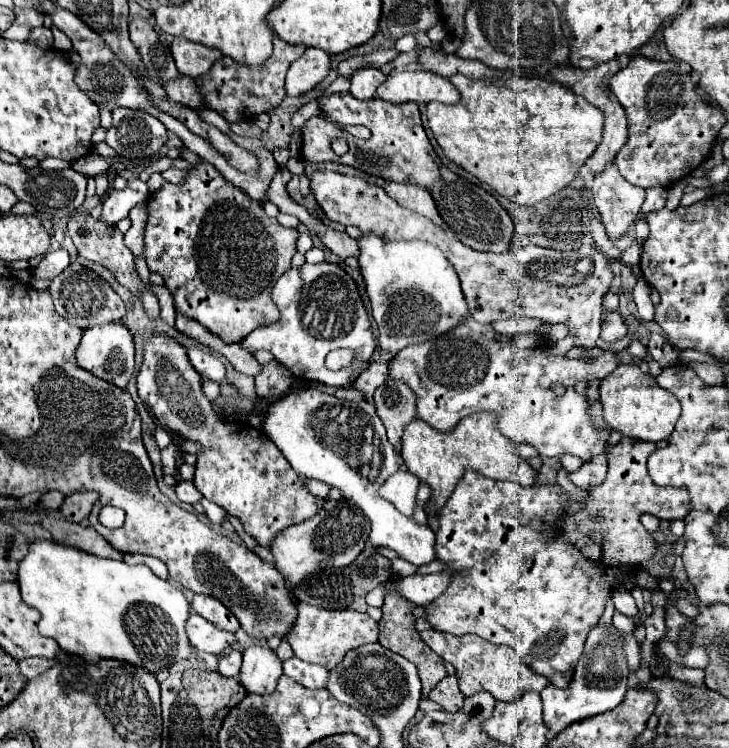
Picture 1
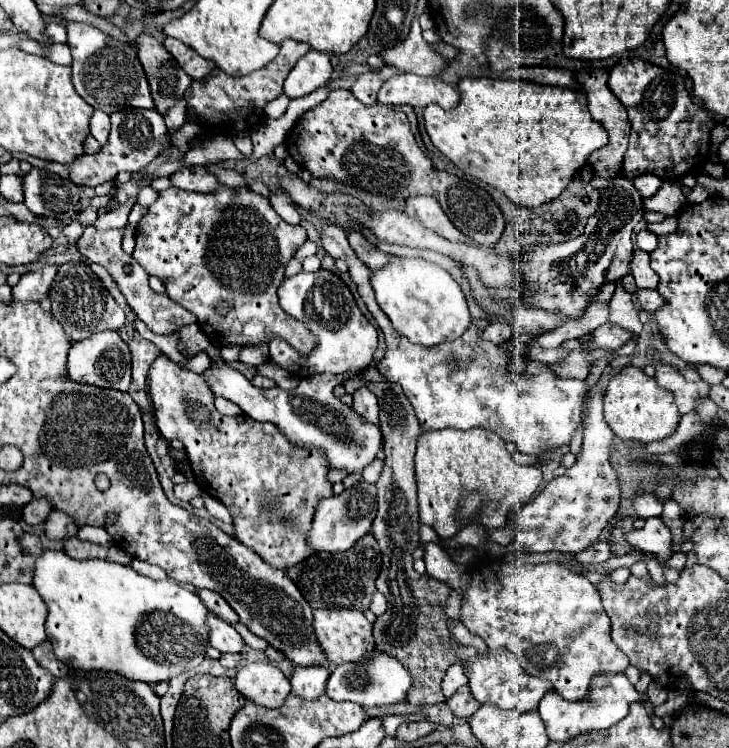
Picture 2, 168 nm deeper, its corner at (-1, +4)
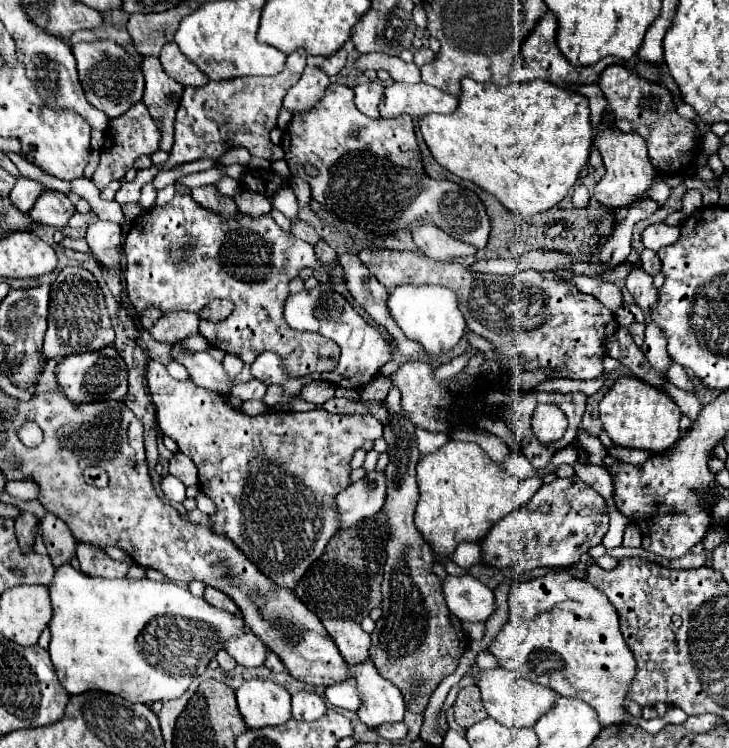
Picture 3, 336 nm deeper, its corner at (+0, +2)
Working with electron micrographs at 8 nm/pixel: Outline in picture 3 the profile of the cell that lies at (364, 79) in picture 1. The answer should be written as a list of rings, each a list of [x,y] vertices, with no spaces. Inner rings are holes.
[[[378,80],[362,82],[362,84],[358,84],[354,88],[354,94],[356,94],[356,98],[354,98],[356,108],[362,114],[366,114],[370,118],[378,118],[380,116],[378,114],[378,104],[380,104],[380,98],[384,94],[384,84],[382,82],[378,82]]]

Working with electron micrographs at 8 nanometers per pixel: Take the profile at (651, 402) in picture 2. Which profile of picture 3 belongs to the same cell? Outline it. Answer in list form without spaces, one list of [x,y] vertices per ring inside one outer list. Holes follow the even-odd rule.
[[[622,376],[612,384],[600,402],[600,420],[606,434],[618,446],[664,452],[680,438],[680,410],[674,400],[636,376]]]

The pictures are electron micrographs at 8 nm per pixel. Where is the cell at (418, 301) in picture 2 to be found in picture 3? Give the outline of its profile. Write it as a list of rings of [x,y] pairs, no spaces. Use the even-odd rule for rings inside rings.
[[[422,284],[422,286],[396,286],[388,292],[388,310],[400,330],[414,342],[422,344],[426,352],[434,358],[446,356],[466,332],[466,320],[458,308],[458,296],[452,288],[438,284]]]

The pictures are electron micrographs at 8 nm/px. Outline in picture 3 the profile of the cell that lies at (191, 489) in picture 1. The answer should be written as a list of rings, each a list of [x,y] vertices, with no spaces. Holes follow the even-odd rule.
[[[174,476],[162,478],[162,492],[168,500],[174,500],[174,502],[182,502],[186,498],[186,486]]]

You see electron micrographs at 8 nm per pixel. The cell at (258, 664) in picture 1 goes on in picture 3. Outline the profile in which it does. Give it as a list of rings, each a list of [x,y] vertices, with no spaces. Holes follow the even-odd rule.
[[[246,680],[236,690],[236,698],[248,728],[284,724],[290,718],[290,694],[274,680]]]

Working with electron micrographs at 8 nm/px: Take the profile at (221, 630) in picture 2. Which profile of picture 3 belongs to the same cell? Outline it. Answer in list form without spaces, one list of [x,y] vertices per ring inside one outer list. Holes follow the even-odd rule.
[[[250,630],[242,632],[240,636],[232,636],[224,644],[224,650],[242,666],[262,666],[266,658],[264,644]]]

